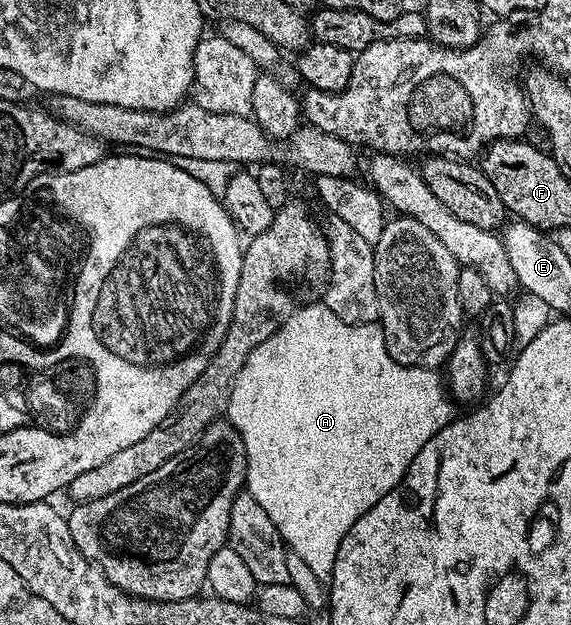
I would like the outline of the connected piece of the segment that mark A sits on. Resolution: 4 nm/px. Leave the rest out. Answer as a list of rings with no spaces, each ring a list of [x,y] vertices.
[[[316,303],[316,305],[300,304],[294,311],[287,313],[285,320],[278,326],[278,329],[271,337],[265,339],[263,343],[258,345],[255,350],[249,355],[246,363],[241,367],[240,373],[236,376],[232,383],[231,403],[226,411],[226,420],[230,421],[231,426],[238,431],[243,437],[245,443],[245,451],[247,452],[247,479],[245,482],[246,492],[253,495],[253,499],[257,499],[257,503],[261,503],[261,507],[265,507],[265,515],[269,515],[269,519],[273,519],[273,523],[277,527],[277,531],[283,536],[287,547],[295,551],[297,555],[301,555],[305,559],[306,566],[317,575],[317,579],[324,583],[330,582],[331,572],[333,567],[337,565],[337,553],[341,547],[341,543],[345,539],[345,535],[349,535],[349,531],[353,527],[353,523],[357,523],[357,519],[361,519],[361,515],[370,513],[374,509],[375,504],[383,498],[389,491],[399,488],[399,480],[407,473],[408,467],[413,463],[413,459],[418,457],[422,449],[427,448],[429,442],[433,439],[433,435],[437,435],[437,431],[441,431],[451,421],[454,421],[457,416],[457,410],[451,406],[452,398],[449,396],[448,390],[439,386],[439,381],[433,375],[432,370],[425,369],[421,365],[402,365],[397,363],[397,359],[393,359],[387,350],[385,343],[385,335],[383,334],[382,324],[379,323],[360,323],[358,325],[350,325],[347,321],[342,321],[337,315],[333,315],[333,311],[328,305]]]

